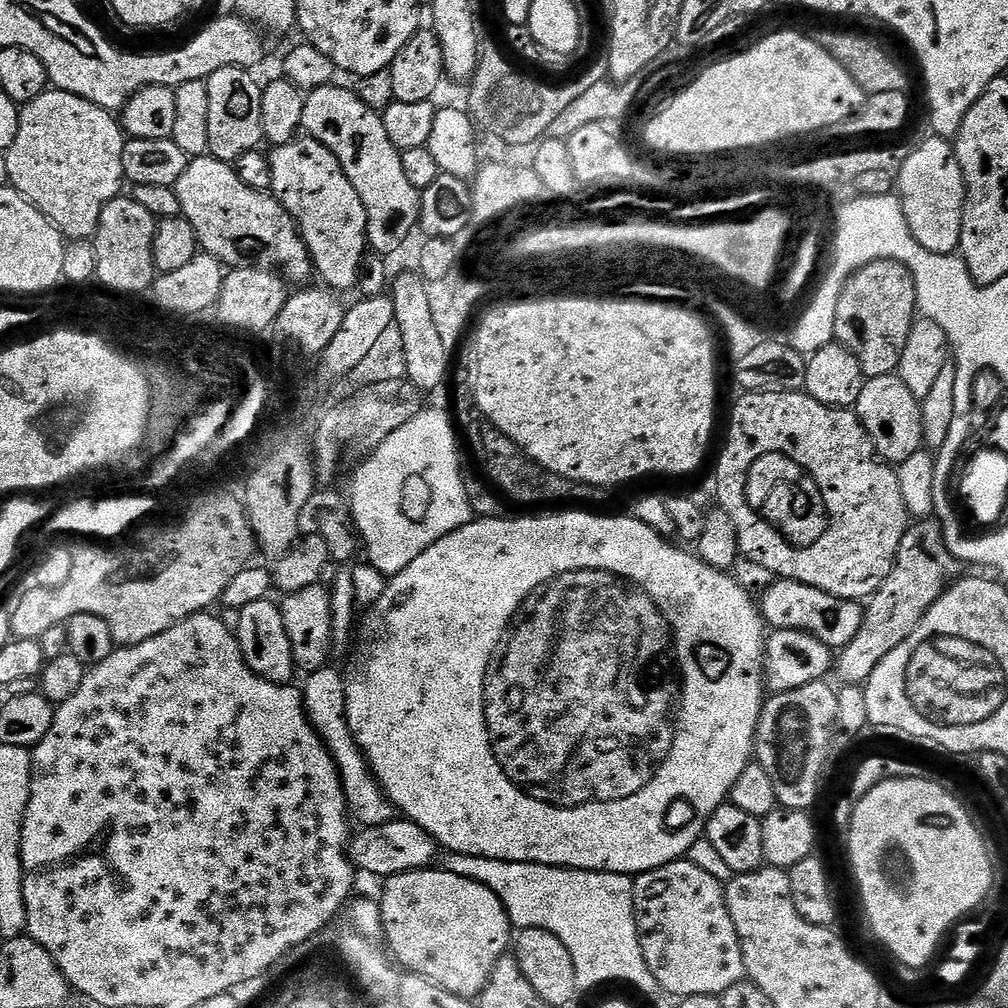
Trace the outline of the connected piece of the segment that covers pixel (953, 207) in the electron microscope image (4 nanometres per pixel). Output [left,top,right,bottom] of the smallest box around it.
[896,135,965,255]

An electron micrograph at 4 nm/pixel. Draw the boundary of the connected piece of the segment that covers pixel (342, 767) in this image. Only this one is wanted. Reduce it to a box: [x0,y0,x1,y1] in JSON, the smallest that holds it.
[302,666,394,828]

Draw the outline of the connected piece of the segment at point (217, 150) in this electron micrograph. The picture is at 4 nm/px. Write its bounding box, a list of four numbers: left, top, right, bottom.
[206,66,264,162]

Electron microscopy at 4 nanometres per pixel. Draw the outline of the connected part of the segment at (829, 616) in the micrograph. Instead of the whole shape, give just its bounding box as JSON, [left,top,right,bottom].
[758,579,865,650]

